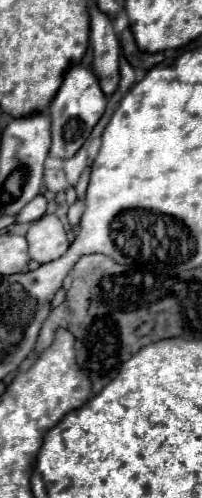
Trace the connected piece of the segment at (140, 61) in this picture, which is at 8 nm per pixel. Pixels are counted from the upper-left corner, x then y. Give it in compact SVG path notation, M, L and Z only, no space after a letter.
M130 27L120 33L120 43L122 43L122 49L124 49L126 59L128 59L134 67L150 69L150 67L154 67L154 65L158 65L158 63L164 61L164 53L154 53L154 55L150 55L150 53L140 51L140 49L136 47L136 43L134 43L134 35L132 35Z

